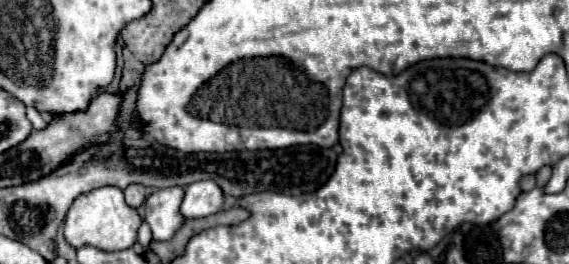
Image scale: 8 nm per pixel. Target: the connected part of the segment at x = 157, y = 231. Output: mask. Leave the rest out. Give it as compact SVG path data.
M167 187L147 197L143 207L145 207L145 221L153 233L153 241L169 241L181 227L183 223L179 213L181 195L183 195L181 187Z

